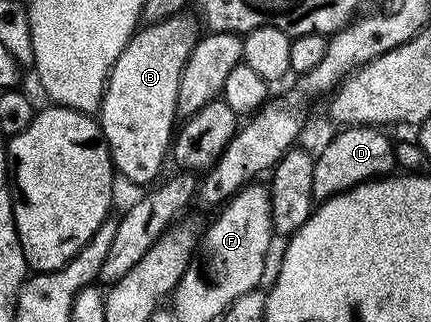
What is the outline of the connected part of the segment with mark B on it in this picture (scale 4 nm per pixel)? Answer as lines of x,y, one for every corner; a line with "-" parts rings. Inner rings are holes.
178,16
142,25
130,38
123,52
119,52
119,60
115,60
109,73
105,95
101,98
99,125
101,131
105,133
105,143
108,144
109,154
113,158
114,171
120,177
122,174
129,182
152,183
158,177
156,174
160,172
161,165
167,162
167,155
175,137
175,123
179,118
177,113
179,80
183,76
187,56
191,56
191,48
199,37
198,23
192,17
191,19
185,17

